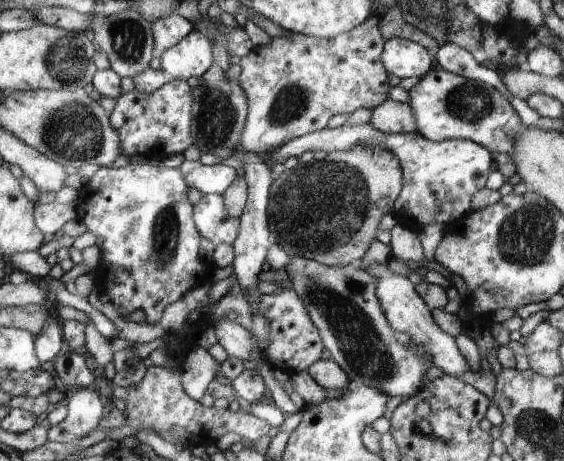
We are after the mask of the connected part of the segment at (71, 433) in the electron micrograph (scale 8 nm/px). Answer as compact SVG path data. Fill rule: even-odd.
M92 388L70 392L65 404L68 407L68 417L66 417L62 423L58 423L56 427L51 427L51 429L48 430L49 441L71 443L72 441L78 441L83 437L88 436L94 430L99 429L99 423L106 414L106 401Z

